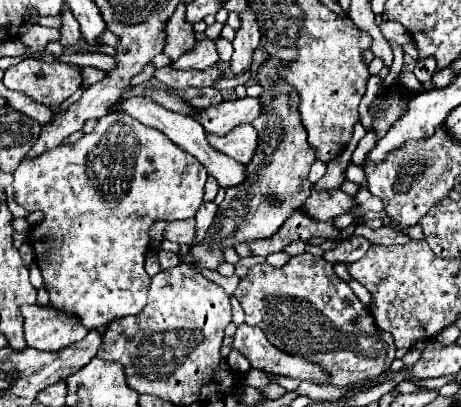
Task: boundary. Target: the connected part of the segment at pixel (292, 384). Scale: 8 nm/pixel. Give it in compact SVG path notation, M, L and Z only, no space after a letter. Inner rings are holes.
M266 373L266 377L268 377L272 383L282 385L282 387L288 389L288 391L296 391L298 385L300 385L300 379L292 379L292 377L278 377L278 375L272 375L272 373Z

